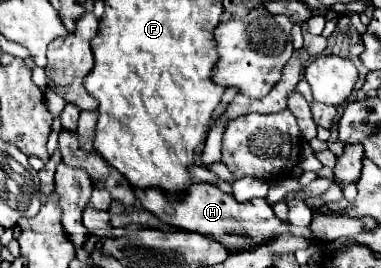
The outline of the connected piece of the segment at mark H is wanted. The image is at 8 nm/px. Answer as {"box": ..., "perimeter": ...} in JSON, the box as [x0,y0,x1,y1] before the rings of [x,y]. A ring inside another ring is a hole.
{"box":[134,183,286,251],"perimeter":[[[194,183],[192,187],[188,187],[188,195],[184,195],[176,203],[168,203],[160,189],[146,189],[146,191],[136,189],[134,193],[140,199],[142,207],[154,213],[162,223],[178,229],[186,229],[186,231],[214,235],[214,239],[220,243],[226,243],[230,251],[242,251],[246,247],[260,245],[274,235],[286,233],[284,223],[274,215],[266,199],[252,199],[248,203],[238,203],[230,193],[224,193],[218,187],[208,183]],[[220,235],[226,235],[226,237],[220,237]],[[230,237],[248,237],[248,239],[230,239]]]}

